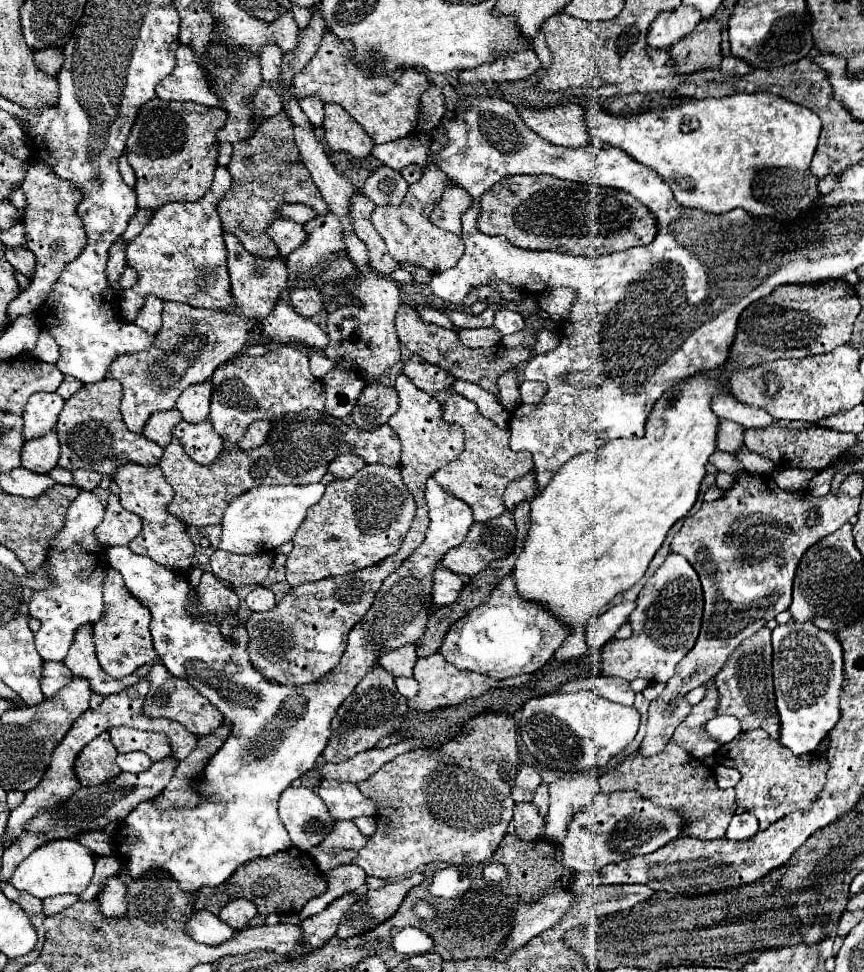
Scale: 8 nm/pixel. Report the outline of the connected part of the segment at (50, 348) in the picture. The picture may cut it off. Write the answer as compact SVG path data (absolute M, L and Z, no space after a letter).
M45 328L41 330L41 336L39 336L39 340L37 340L37 346L35 346L33 354L35 354L37 360L43 360L43 362L53 364L56 363L59 358L59 348L57 348L53 336L49 336L49 332L47 332Z

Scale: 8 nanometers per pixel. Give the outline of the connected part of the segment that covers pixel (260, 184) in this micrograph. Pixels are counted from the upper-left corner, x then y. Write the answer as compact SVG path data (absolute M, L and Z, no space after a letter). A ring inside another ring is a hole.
M281 110L277 116L267 118L249 140L233 144L229 172L233 182L225 196L219 200L217 214L221 218L223 230L235 234L241 240L243 248L253 256L275 258L279 254L277 244L265 232L273 220L281 218L277 214L279 206L301 202L311 204L318 215L328 213L328 205L313 184L309 170L305 168L305 164L301 164L301 156L293 138L293 122L285 110Z

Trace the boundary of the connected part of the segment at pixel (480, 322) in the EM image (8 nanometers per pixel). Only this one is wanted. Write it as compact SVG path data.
M489 306L485 312L481 314L469 314L469 312L459 312L459 310L449 310L449 308L439 308L451 322L455 328L483 328L483 326L491 326L493 324L493 316L495 312L503 308L503 306Z

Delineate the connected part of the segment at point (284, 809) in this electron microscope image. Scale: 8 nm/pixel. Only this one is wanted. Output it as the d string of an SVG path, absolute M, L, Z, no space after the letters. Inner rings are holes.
M289 786L281 794L279 818L287 828L291 842L301 850L317 846L335 826L335 818L317 792L303 786Z

